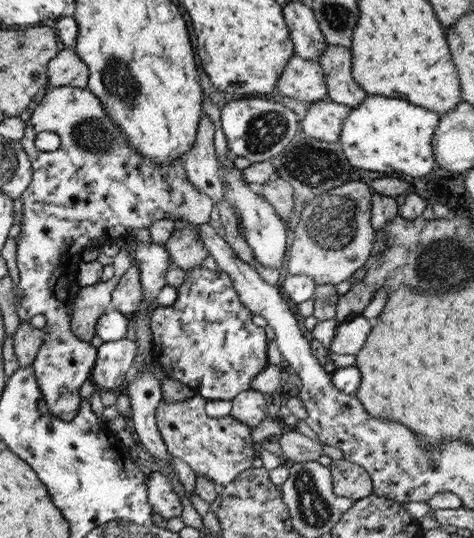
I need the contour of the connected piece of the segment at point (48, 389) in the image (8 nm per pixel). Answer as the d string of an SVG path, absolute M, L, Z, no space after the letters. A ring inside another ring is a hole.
M70 85L51 87L40 103L33 109L25 121L25 129L19 144L30 161L31 179L20 196L22 212L20 232L16 240L16 266L18 285L16 294L20 302L16 314L28 318L34 314L44 316L44 336L34 362L34 380L40 389L48 412L62 421L70 421L84 403L79 397L79 388L89 381L90 372L96 359L96 348L88 341L76 338L70 330L70 319L74 297L81 289L75 281L78 258L86 246L95 245L101 249L113 245L116 238L128 238L134 228L148 228L155 220L187 220L194 224L209 221L209 214L215 211L211 198L196 191L185 177L180 158L170 164L154 164L150 159L141 157L135 148L124 140L123 132L115 126L105 113L101 102L86 87ZM38 132L54 132L59 139L54 151L38 151L34 138Z

